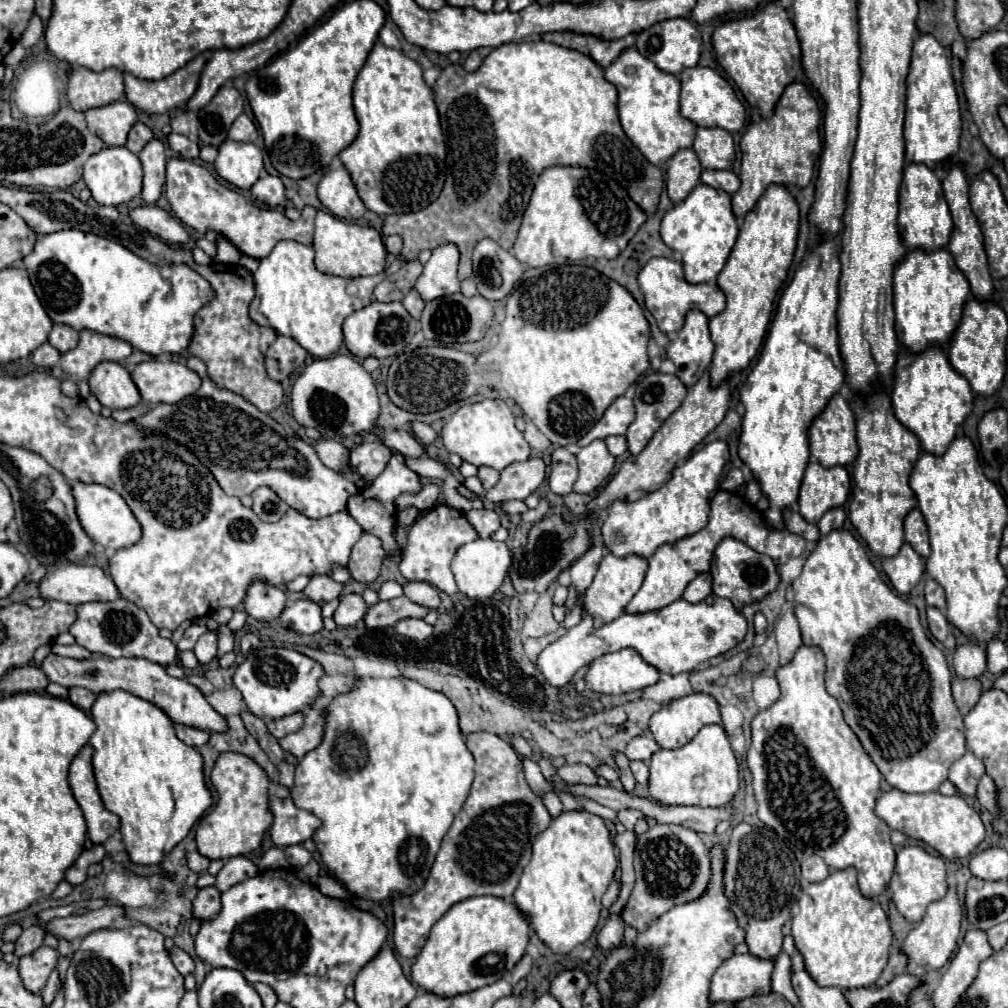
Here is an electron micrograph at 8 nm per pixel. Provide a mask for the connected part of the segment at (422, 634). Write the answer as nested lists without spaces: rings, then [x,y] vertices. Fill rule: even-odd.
[[[403,618],[395,624],[395,630],[401,634],[401,636],[407,636],[407,638],[413,638],[413,640],[425,640],[427,636],[431,636],[433,632],[433,626],[429,626],[425,620],[421,618]]]

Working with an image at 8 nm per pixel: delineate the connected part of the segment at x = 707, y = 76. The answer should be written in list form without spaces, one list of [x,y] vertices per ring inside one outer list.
[[[695,66],[695,68],[685,68],[679,78],[681,78],[681,116],[685,116],[693,124],[705,126],[705,128],[719,126],[729,132],[743,128],[745,108],[739,102],[731,84],[721,74],[717,74],[711,68]]]

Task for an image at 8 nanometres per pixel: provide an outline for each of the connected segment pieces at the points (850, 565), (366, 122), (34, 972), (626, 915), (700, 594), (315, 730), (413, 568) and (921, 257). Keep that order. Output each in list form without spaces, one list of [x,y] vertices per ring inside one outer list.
[[[833,530],[831,534],[821,536],[821,540],[817,542],[813,554],[807,558],[801,576],[797,580],[793,580],[791,586],[795,590],[795,616],[799,620],[803,642],[809,644],[809,646],[819,646],[823,650],[823,654],[825,654],[825,660],[827,660],[827,672],[825,672],[827,692],[839,700],[843,716],[845,716],[845,722],[859,736],[863,748],[867,750],[871,760],[877,764],[877,768],[881,770],[885,780],[893,788],[899,788],[903,792],[931,792],[931,790],[939,790],[939,786],[947,780],[951,764],[955,760],[959,760],[967,752],[967,744],[965,744],[963,718],[961,718],[961,714],[959,714],[959,710],[957,710],[957,706],[953,702],[953,696],[951,696],[951,672],[949,672],[947,660],[945,660],[943,652],[927,638],[927,632],[925,632],[925,628],[921,626],[921,620],[919,620],[919,610],[913,604],[905,602],[901,596],[897,596],[881,580],[879,572],[869,562],[865,548],[845,530]]]
[[[375,42],[365,66],[353,86],[353,106],[359,120],[357,138],[339,152],[343,166],[349,170],[363,204],[375,214],[405,214],[429,206],[441,192],[445,182],[445,142],[433,90],[425,84],[421,66],[403,52]]]
[[[41,946],[33,954],[21,956],[18,972],[23,978],[25,988],[33,994],[39,994],[51,974],[51,970],[57,966],[57,960],[59,960],[59,952],[49,946]]]
[[[653,824],[637,840],[635,872],[635,888],[621,918],[625,926],[643,932],[673,906],[693,902],[707,894],[711,884],[711,856],[697,832],[675,824]]]
[[[699,574],[693,582],[689,582],[689,586],[683,592],[683,600],[687,602],[701,602],[703,598],[707,598],[711,594],[711,574]]]
[[[315,702],[311,710],[305,712],[305,722],[297,732],[291,732],[283,738],[279,738],[279,746],[293,754],[295,758],[303,758],[309,750],[313,750],[323,736],[323,704]]]
[[[437,506],[431,508],[427,514],[421,514],[413,526],[408,536],[408,547],[404,550],[404,559],[399,564],[399,570],[407,581],[423,581],[437,586],[441,592],[455,596],[457,584],[451,572],[451,560],[455,556],[455,552],[467,544],[477,540],[477,532],[475,528],[467,522],[467,518],[449,506]]]
[[[921,248],[907,252],[895,266],[895,332],[899,344],[909,352],[921,352],[929,346],[947,344],[951,328],[959,324],[963,304],[969,298],[969,284],[963,272],[955,266],[955,258],[945,248],[923,252]]]

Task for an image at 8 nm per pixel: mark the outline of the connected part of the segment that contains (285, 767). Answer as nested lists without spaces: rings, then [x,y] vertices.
[[[281,762],[281,766],[279,766],[279,774],[281,774],[281,784],[285,786],[285,788],[293,788],[293,780],[295,780],[295,766],[293,764],[289,764],[289,762]]]

